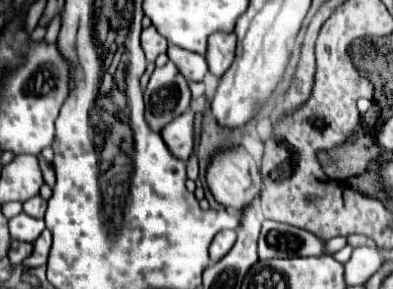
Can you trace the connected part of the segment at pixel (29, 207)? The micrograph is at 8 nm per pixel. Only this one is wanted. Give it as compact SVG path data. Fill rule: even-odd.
M40 195L24 203L24 213L34 219L44 219L44 211L46 211L46 201Z

